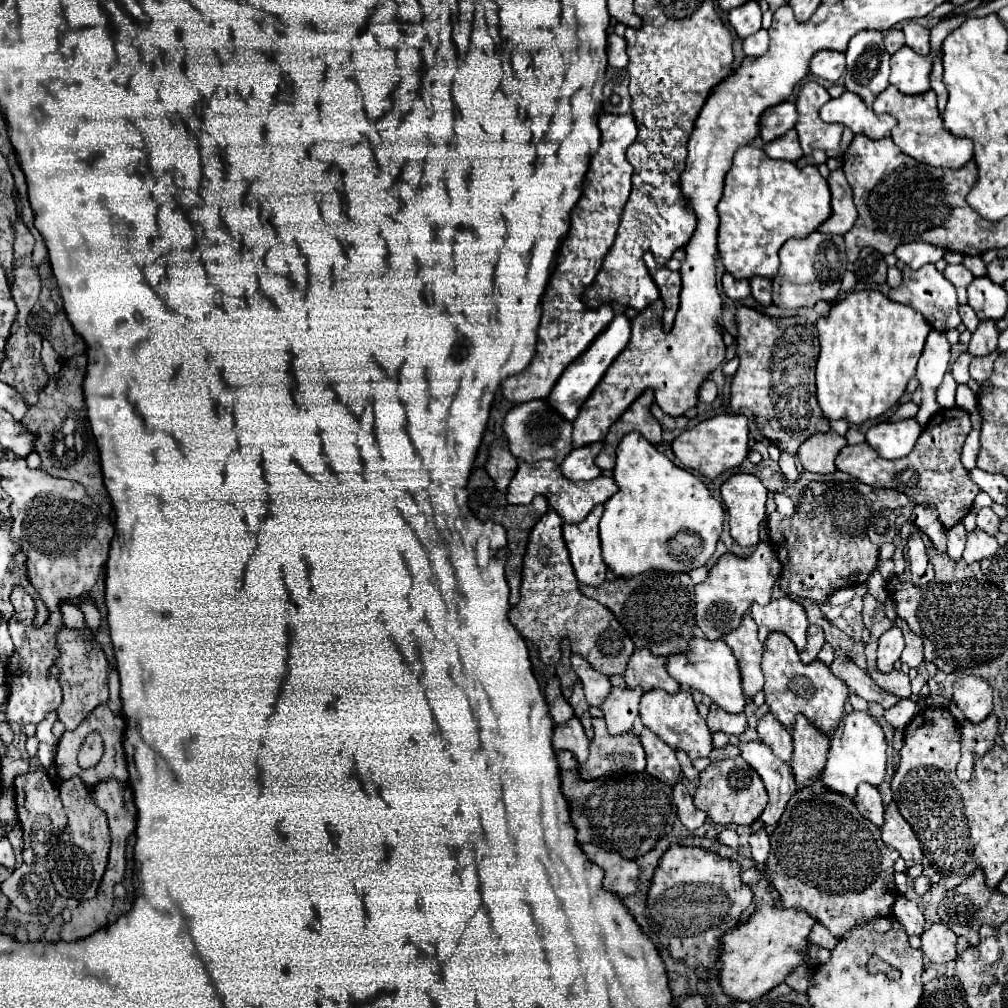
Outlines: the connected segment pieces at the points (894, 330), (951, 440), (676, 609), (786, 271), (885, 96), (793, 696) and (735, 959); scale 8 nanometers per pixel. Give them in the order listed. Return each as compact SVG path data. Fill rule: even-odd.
M863 289L835 301L829 313L817 319L817 331L821 343L816 366L816 397L819 405L829 419L847 419L849 423L861 425L867 419L883 415L903 395L909 379L915 375L917 359L931 325L915 309L891 301L877 289Z
M941 409L927 423L915 449L907 457L887 461L887 459L877 457L877 453L867 443L859 443L859 445L845 445L839 451L835 465L839 471L853 475L861 483L867 483L871 487L891 487L891 489L907 493L915 503L935 505L939 513L939 521L947 529L951 529L971 511L973 499L979 493L979 487L971 481L969 473L963 469L959 461L959 455L969 431L971 431L971 421L969 421L967 411Z
M645 571L641 575L635 577L617 577L615 581L605 581L599 587L589 587L589 585L581 585L581 593L585 597L591 597L599 603L603 603L607 609L611 609L615 613L615 617L619 619L619 623L627 629L629 637L633 639L635 647L647 647L651 653L655 655L663 655L667 657L669 653L681 653L683 649L687 649L689 639L695 635L695 593L693 593L693 581L687 573L667 573L665 571Z
M813 231L803 239L789 239L779 249L779 273L773 277L773 303L779 307L813 307L817 301L835 301L841 277L847 271L843 237Z
M889 85L875 99L873 111L875 113L885 113L887 111L887 113L897 117L899 125L895 129L891 129L891 139L895 141L895 145L905 155L917 159L919 163L925 163L925 165L931 165L931 167L959 169L967 161L971 161L971 157L973 157L973 143L971 143L971 139L957 137L957 135L949 133L943 127L943 121L941 121L939 111L937 111L937 97L935 97L933 91L927 91L927 93L921 93L921 95L903 95L899 89Z
M771 633L765 641L763 655L763 675L765 675L765 703L771 713L785 725L791 727L795 723L795 715L805 715L821 733L831 737L837 727L837 721L843 717L843 707L847 701L847 685L829 671L829 665L815 659L805 665L799 659L799 651L791 645L791 639L785 633Z
M763 905L755 909L751 919L723 935L721 951L721 987L739 1001L755 1001L785 981L795 967L809 959L809 933L817 921L803 909L783 909Z

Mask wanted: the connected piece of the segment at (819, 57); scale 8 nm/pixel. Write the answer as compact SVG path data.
M819 51L811 59L811 73L815 77L835 83L845 71L845 53L839 51Z

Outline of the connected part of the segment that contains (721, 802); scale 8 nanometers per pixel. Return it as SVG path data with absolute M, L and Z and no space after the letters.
M743 757L715 761L705 771L701 771L699 777L701 785L693 795L695 805L703 809L715 823L751 825L767 805L767 791L763 789L763 781L757 771L751 769L747 761L743 761Z

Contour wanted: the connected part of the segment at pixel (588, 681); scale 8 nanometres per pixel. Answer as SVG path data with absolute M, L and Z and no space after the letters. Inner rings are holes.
M571 655L571 665L573 665L575 673L579 675L579 679L583 681L587 703L589 705L601 705L607 699L607 693L611 691L609 677L591 669L591 665L579 655Z

